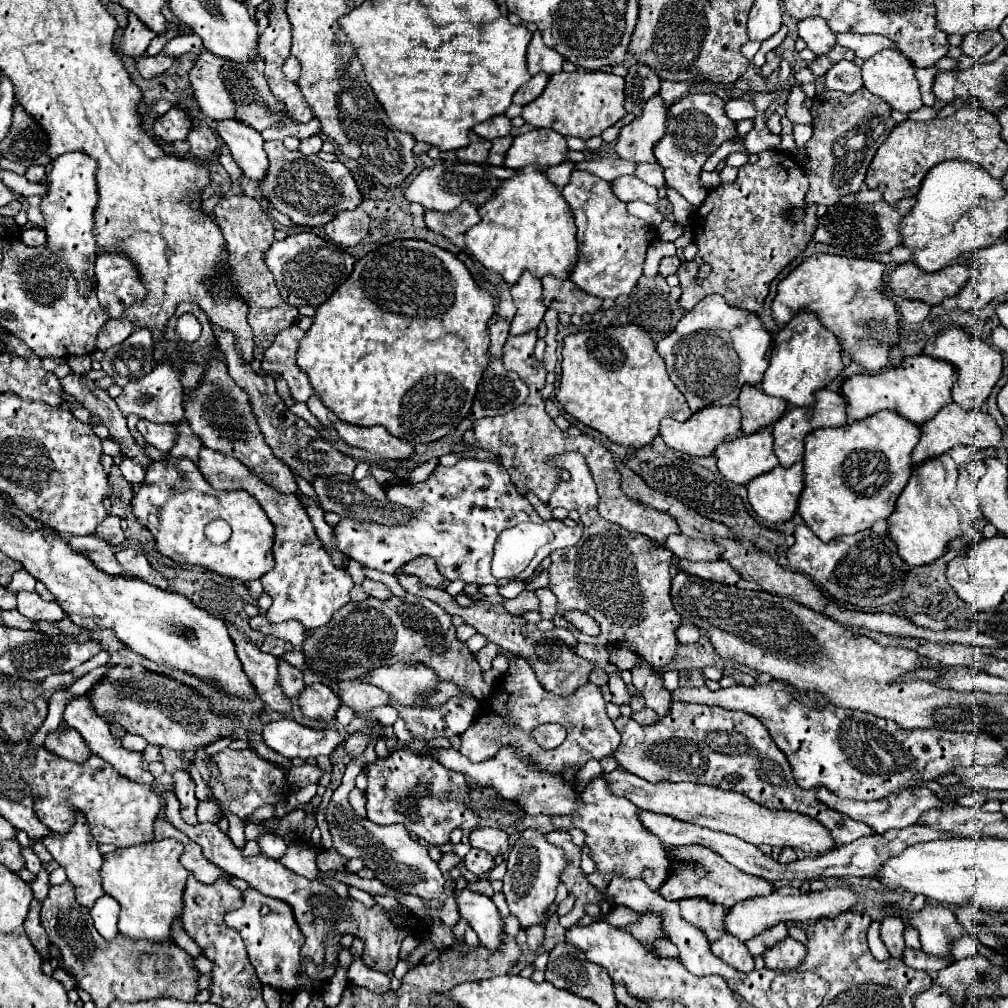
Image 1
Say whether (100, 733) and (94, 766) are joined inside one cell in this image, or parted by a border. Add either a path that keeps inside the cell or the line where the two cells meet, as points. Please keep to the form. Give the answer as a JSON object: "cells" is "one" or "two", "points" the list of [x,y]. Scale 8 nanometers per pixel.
{"cells":"two","points":[[93,755],[101,756],[104,760],[107,760],[126,778],[137,783],[148,783],[155,786]]}

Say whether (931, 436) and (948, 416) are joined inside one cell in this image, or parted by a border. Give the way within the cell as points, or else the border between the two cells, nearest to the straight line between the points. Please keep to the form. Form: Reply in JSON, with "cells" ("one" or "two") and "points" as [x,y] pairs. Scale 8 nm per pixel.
{"cells":"one","points":[[932,430]]}

